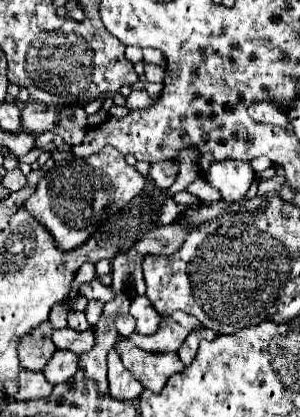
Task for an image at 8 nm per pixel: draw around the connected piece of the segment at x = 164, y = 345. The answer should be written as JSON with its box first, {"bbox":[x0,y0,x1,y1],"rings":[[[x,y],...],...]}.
{"bbox":[128,312,200,352],"rings":[[[176,312],[172,316],[166,316],[162,318],[158,330],[150,336],[142,336],[142,334],[130,334],[128,340],[132,340],[140,350],[146,350],[146,352],[176,352],[184,338],[198,330],[200,328],[200,322],[190,316],[190,314],[184,314],[184,312]]]}

